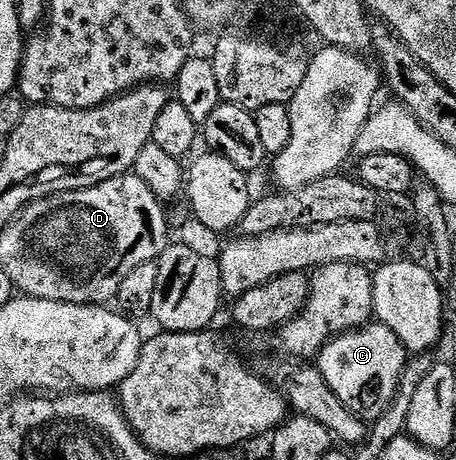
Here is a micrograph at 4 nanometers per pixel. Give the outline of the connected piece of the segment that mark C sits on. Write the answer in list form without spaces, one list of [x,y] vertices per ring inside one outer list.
[[[371,322],[357,331],[348,331],[340,335],[321,349],[318,366],[326,385],[334,389],[338,401],[346,405],[354,414],[365,421],[382,417],[388,406],[394,401],[402,369],[408,363],[409,352],[404,350],[402,341],[386,329],[386,325]]]

